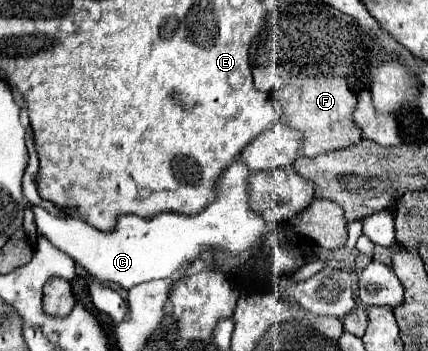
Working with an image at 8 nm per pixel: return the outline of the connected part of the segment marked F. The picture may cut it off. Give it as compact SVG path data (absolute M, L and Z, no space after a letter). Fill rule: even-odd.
M292 77L286 87L272 91L272 99L282 105L282 121L304 133L304 157L354 147L362 141L362 133L354 121L358 99L348 89L348 83L340 77Z

